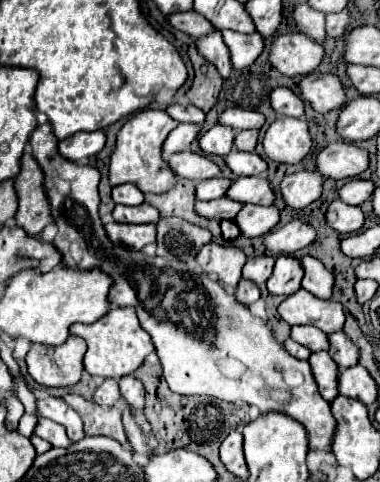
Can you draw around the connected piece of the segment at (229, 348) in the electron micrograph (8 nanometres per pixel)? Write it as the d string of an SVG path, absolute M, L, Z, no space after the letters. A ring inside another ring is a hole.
M48 122L32 132L30 144L46 176L44 188L50 198L52 218L58 224L54 244L62 252L64 266L100 268L112 276L116 284L112 286L110 302L114 306L136 308L142 328L152 336L170 390L176 394L206 394L226 402L246 402L258 406L260 412L284 412L306 426L310 450L332 452L336 418L332 416L330 404L316 390L308 362L292 358L274 340L268 322L254 316L220 282L214 282L206 274L198 276L180 260L146 256L112 246L98 218L100 172L92 166L72 164L60 156L58 140ZM54 172L58 180L70 182L70 194L56 190Z

